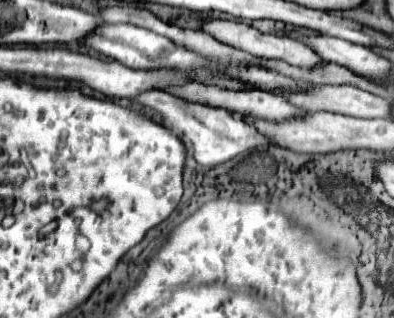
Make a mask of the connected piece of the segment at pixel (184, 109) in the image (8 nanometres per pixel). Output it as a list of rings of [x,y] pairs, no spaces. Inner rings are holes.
[[[162,90],[142,92],[132,102],[138,104],[140,108],[144,108],[144,110],[152,110],[152,112],[160,114],[162,120],[182,136],[184,144],[192,146],[194,160],[204,168],[224,164],[224,162],[228,162],[228,160],[232,160],[232,158],[236,158],[240,154],[248,154],[248,152],[256,150],[258,146],[272,144],[270,138],[266,138],[264,134],[254,130],[254,126],[248,124],[246,120],[236,118],[226,108],[212,108],[212,106],[204,106],[204,104],[186,102],[186,100],[174,98],[172,94],[162,92]]]

